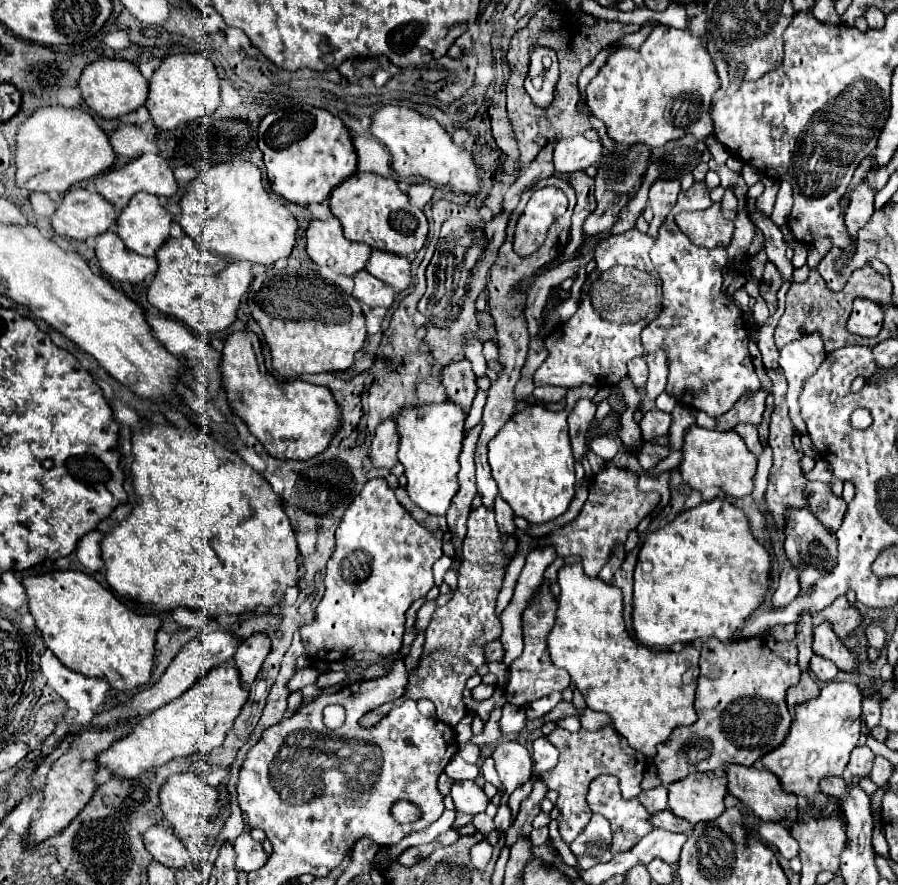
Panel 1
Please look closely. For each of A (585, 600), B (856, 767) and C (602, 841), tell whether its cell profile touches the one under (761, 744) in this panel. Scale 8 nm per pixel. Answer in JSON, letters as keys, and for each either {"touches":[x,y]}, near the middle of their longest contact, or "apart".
{"A":{"touches":[694,708]},"B":"apart","C":"apart"}

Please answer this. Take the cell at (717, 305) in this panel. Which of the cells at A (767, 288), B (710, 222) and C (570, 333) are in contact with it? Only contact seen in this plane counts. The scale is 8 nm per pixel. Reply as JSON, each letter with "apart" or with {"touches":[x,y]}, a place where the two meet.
{"A":"apart","B":{"touches":[689,237]},"C":{"touches":[661,299]}}

